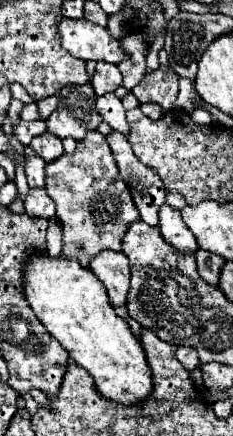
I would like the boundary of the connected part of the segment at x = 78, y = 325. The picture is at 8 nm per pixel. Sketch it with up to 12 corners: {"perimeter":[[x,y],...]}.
{"perimeter":[[32,256],[30,308],[118,404],[154,390],[142,344],[74,258]]}

